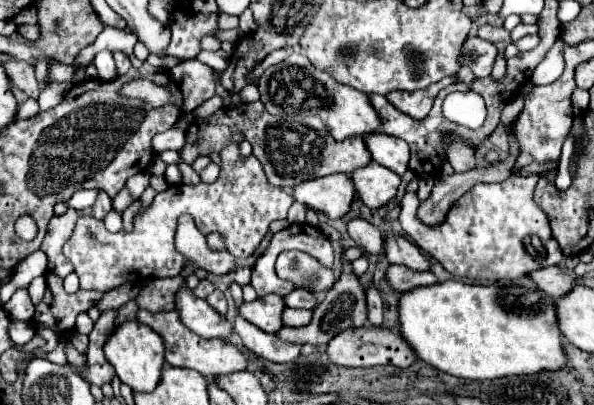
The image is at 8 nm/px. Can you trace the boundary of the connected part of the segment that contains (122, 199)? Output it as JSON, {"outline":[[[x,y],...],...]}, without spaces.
{"outline":[[[122,188],[118,194],[116,194],[116,198],[112,200],[112,206],[114,206],[114,210],[118,210],[118,212],[124,212],[128,206],[130,206],[130,202],[132,202],[134,198],[128,194],[128,190],[126,188]]]}

